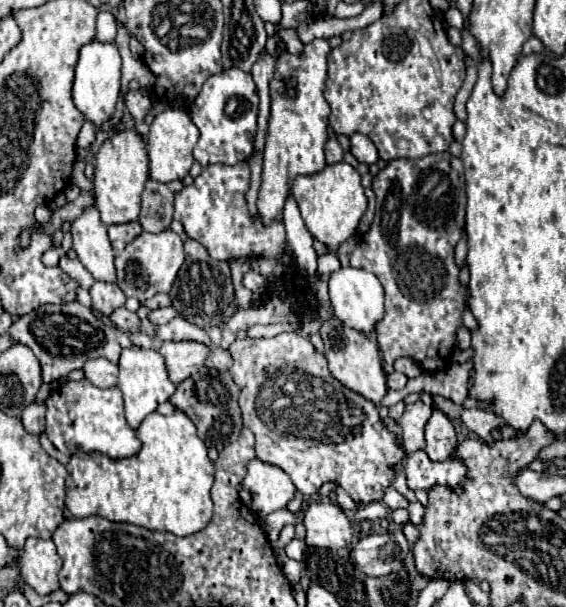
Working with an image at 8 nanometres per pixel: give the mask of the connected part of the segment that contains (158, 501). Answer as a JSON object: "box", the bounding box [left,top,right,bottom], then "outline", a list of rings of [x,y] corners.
{"box":[67,411,215,537],"outline":[[[153,411],[145,417],[145,421],[137,429],[137,437],[141,439],[143,447],[137,455],[125,459],[111,459],[101,453],[75,453],[67,463],[67,507],[73,517],[89,517],[99,515],[109,521],[133,523],[147,529],[171,531],[179,537],[193,535],[207,527],[213,511],[211,501],[211,487],[215,479],[215,467],[207,457],[205,443],[197,437],[197,429],[193,421],[183,413],[175,411],[171,415],[161,415]]]}

